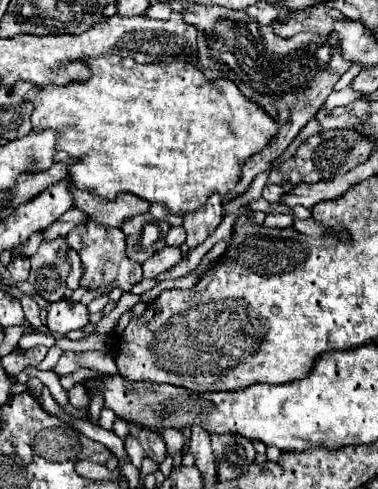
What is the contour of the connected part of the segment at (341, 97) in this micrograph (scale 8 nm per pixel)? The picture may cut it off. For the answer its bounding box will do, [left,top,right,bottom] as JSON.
[323,88,361,112]

